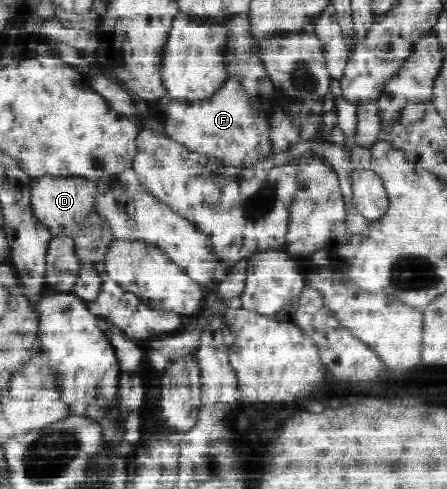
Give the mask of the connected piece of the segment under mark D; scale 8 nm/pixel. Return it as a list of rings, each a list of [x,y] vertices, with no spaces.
[[[63,175],[59,177],[41,176],[31,181],[31,206],[37,219],[44,223],[52,237],[68,237],[79,229],[79,225],[94,210],[99,197],[97,181],[81,175]]]

